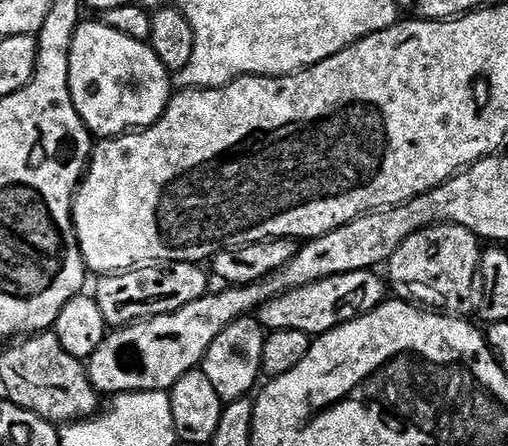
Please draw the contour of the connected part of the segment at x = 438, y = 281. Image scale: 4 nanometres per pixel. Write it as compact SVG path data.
M431 225L429 229L409 232L405 237L408 238L405 241L403 238L397 244L394 255L386 263L386 277L391 288L392 285L396 288L395 296L400 299L411 299L433 311L465 319L479 314L480 308L484 306L484 284L480 274L481 238L462 225Z

